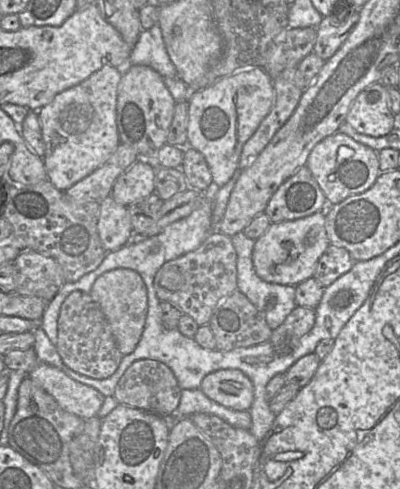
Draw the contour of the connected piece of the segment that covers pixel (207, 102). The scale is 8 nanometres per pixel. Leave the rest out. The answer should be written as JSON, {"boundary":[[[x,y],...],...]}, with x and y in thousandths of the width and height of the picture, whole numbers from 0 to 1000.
{"boundary":[[[653,137],[613,139],[490,186],[473,204],[468,301],[505,313],[538,382],[560,380],[598,342],[613,292],[673,233],[688,209],[683,162]]]}

